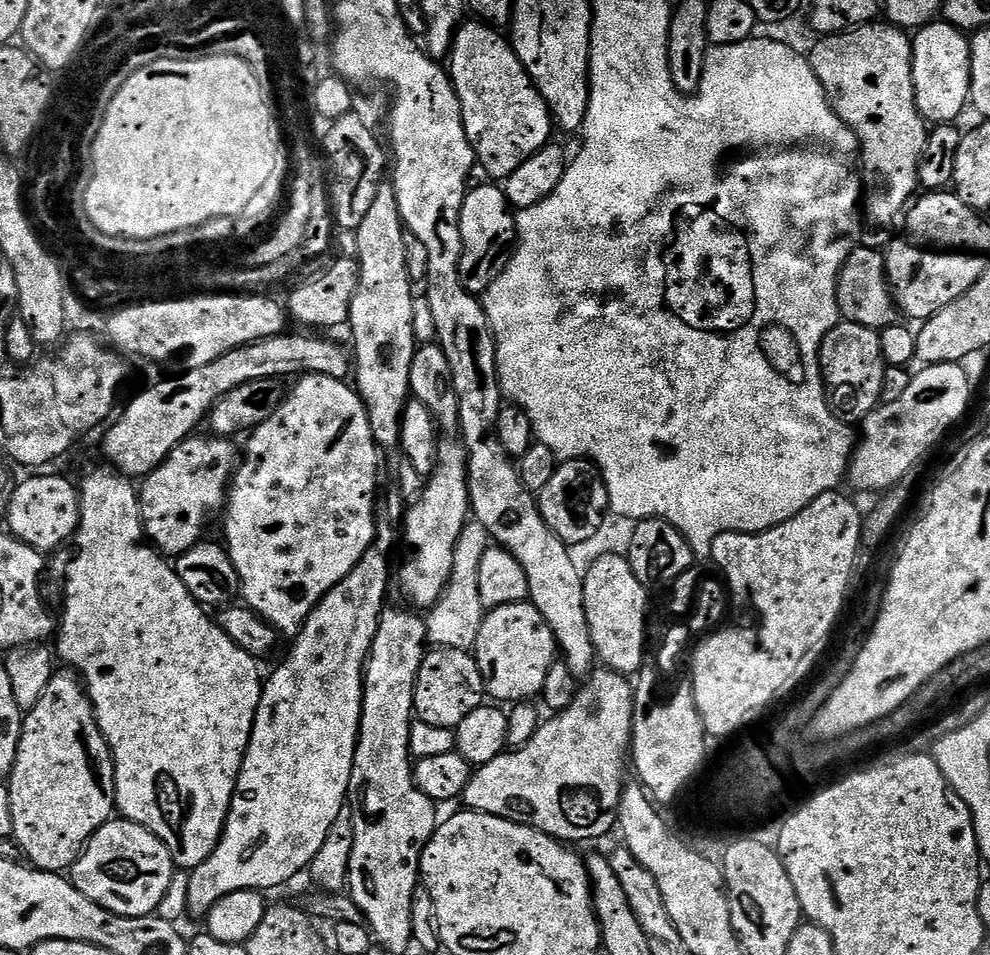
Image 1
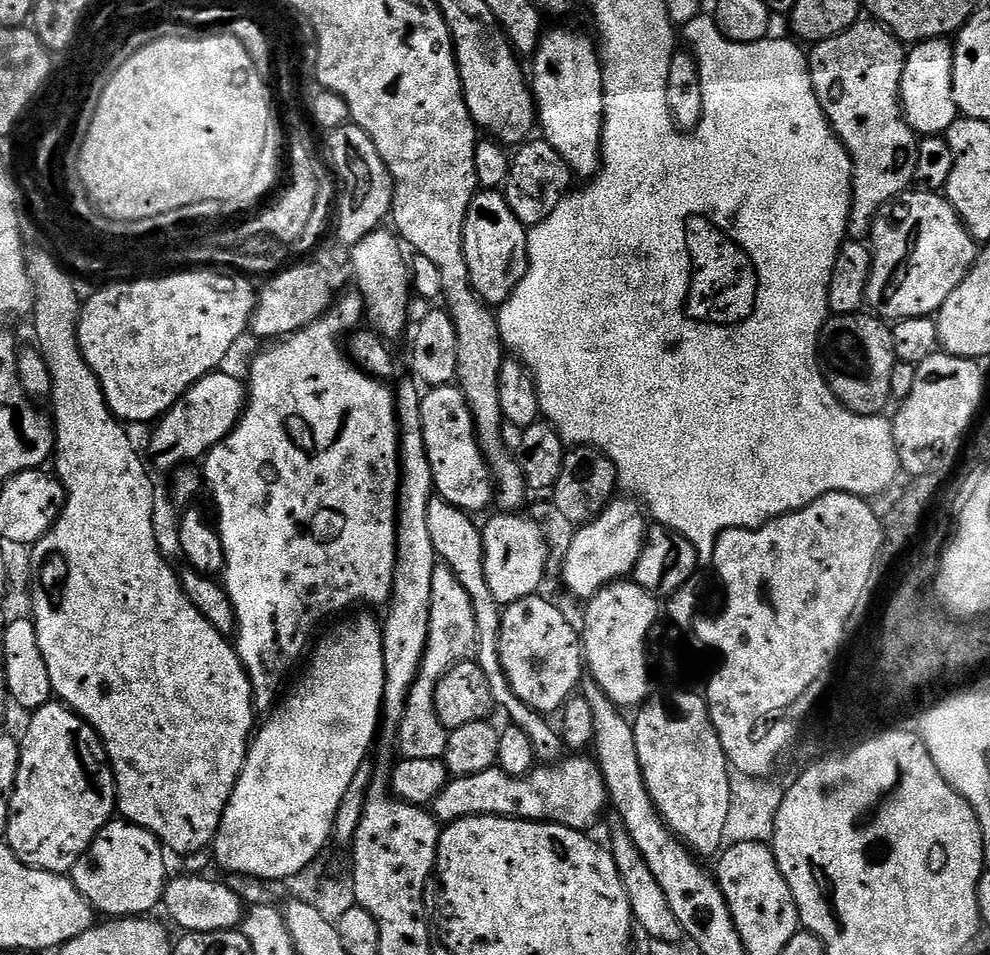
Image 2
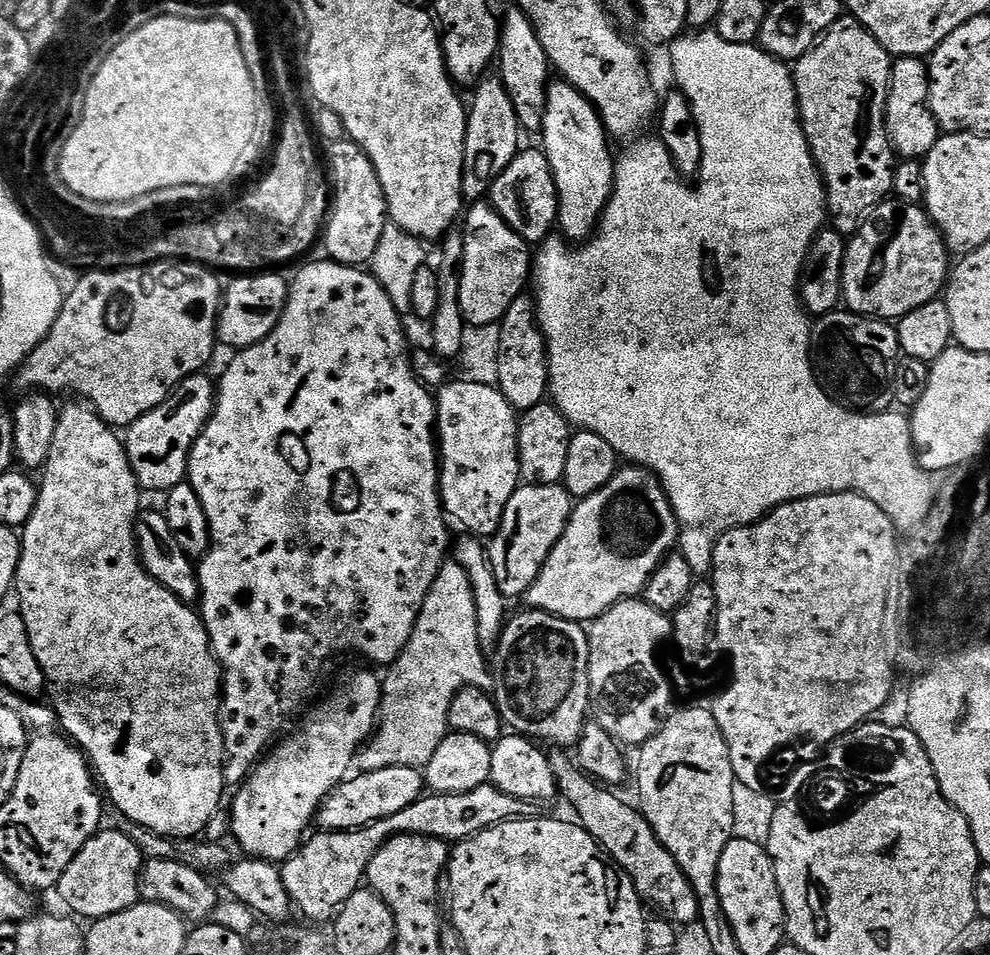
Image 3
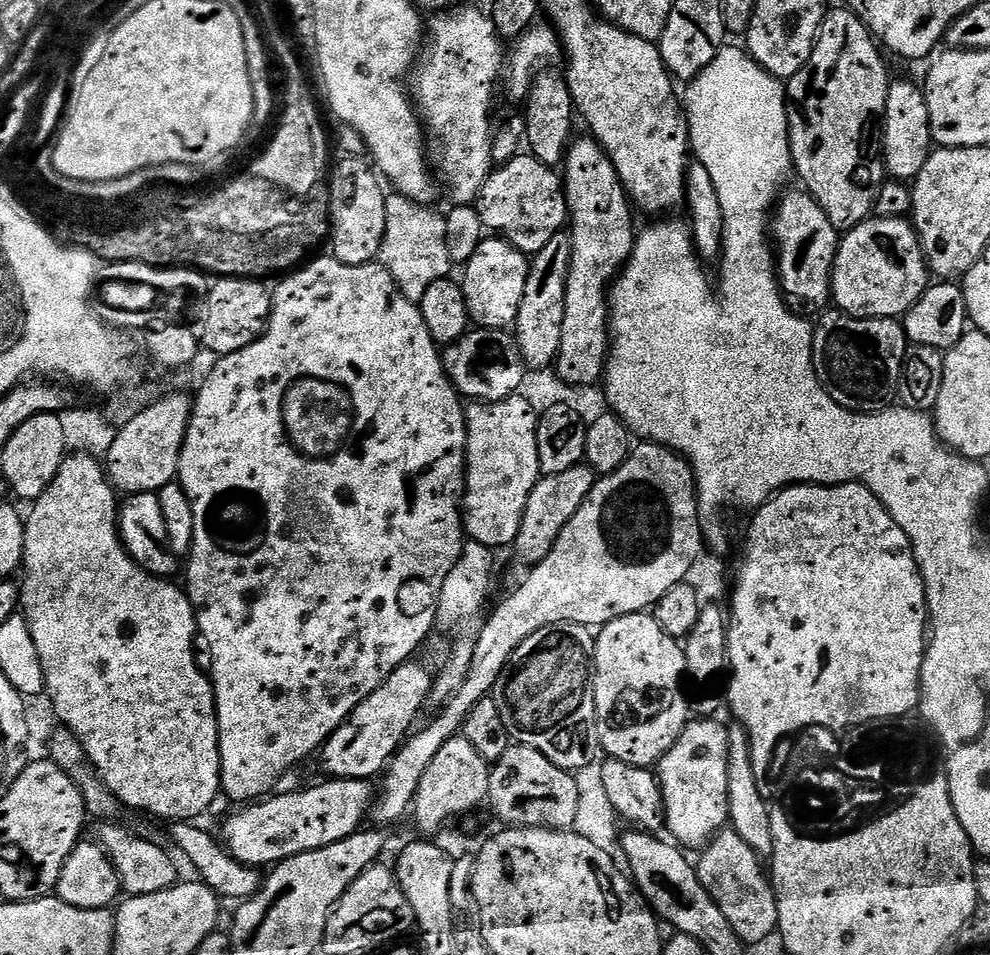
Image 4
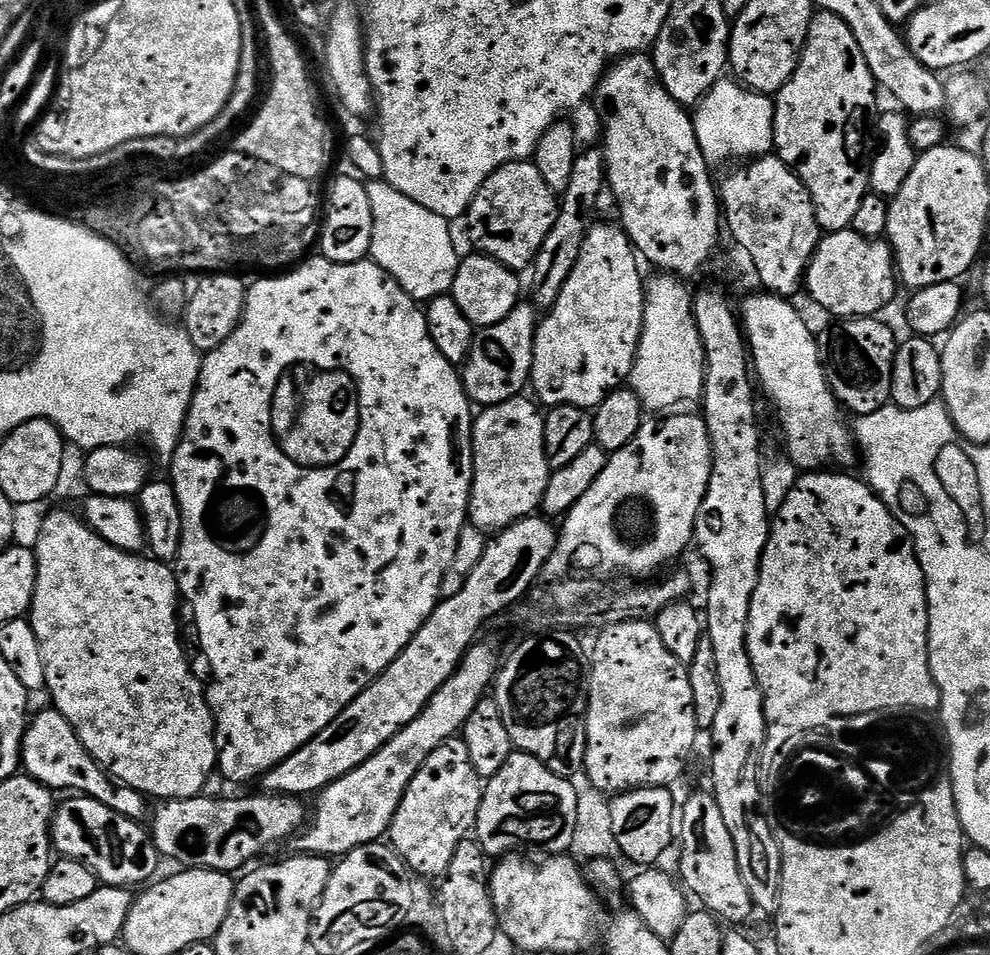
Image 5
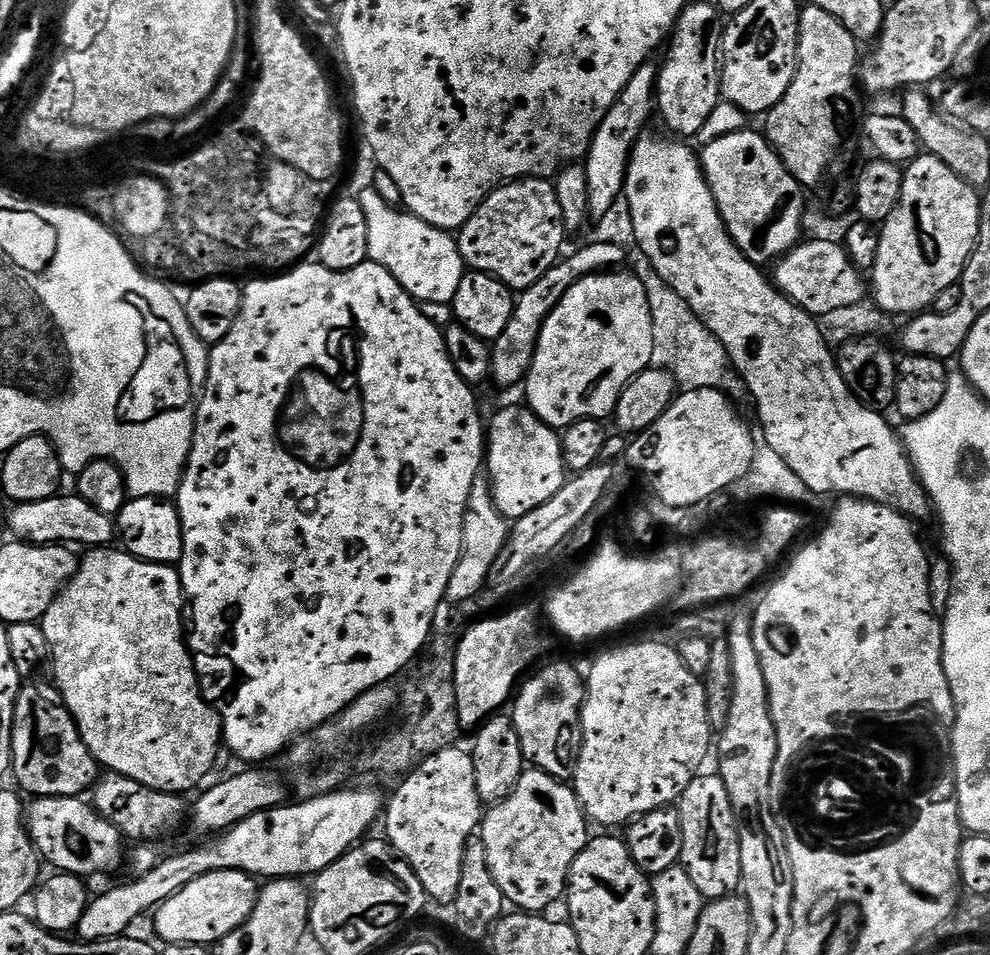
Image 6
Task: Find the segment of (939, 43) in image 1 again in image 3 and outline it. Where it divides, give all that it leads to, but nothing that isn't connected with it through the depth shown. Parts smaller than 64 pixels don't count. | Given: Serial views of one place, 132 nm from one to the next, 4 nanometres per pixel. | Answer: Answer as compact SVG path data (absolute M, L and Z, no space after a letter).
M918 56L899 57L892 65L888 90L888 131L897 153L904 158L927 156L942 135L941 126L928 105L930 82L927 63Z

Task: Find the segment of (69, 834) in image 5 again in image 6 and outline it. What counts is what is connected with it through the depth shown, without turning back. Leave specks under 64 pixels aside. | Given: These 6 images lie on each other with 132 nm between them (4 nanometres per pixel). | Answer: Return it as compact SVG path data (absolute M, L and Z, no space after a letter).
M42 796L31 801L26 808L26 827L28 835L32 837L32 845L45 861L53 864L53 869L60 872L69 872L72 876L89 878L99 872L112 872L120 863L125 863L126 848L124 852L125 837L120 831L96 812L87 799L74 796Z

